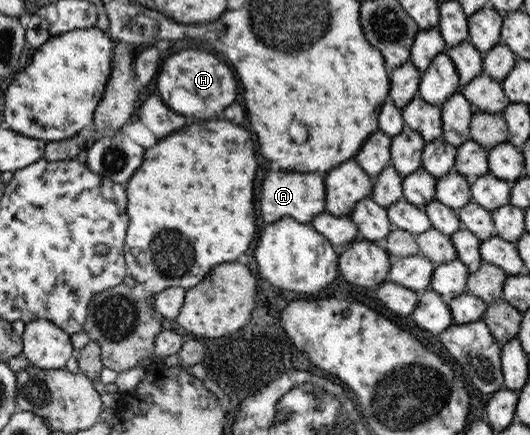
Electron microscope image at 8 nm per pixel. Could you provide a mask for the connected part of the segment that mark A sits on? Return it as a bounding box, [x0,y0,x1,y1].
[259,171,325,224]

